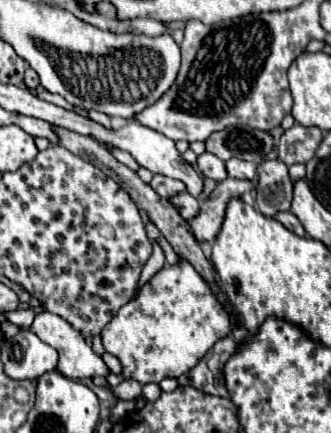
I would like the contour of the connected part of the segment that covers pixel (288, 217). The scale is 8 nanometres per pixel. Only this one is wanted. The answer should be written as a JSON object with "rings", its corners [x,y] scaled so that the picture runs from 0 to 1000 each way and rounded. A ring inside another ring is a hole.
{"rings":[[[840,490],[834,508],[840,508],[840,513],[852,513],[852,517],[858,517],[870,531],[882,531],[888,540],[900,540],[900,545],[924,545],[918,522],[906,517],[906,508],[900,508],[882,490]]]}

